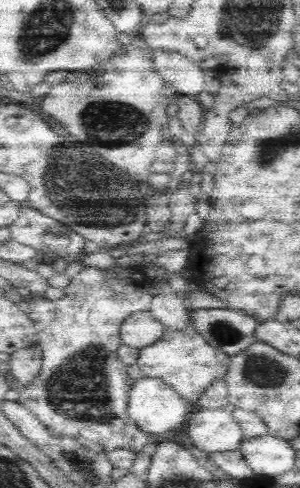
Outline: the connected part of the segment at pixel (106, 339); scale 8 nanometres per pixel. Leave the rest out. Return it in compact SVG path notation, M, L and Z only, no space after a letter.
M112 264L106 268L97 268L96 266L82 266L80 272L71 280L70 284L64 289L64 294L60 299L50 300L46 298L32 298L18 303L20 310L23 310L34 323L36 334L40 335L40 343L42 343L42 366L39 371L31 378L31 381L25 385L21 385L18 389L17 402L22 405L30 414L36 416L36 419L50 431L53 435L64 435L78 439L80 444L94 451L110 452L115 448L130 448L136 452L142 452L142 448L149 442L149 435L143 432L135 422L128 416L127 402L129 385L126 381L129 379L126 373L126 365L120 360L118 350L122 346L120 328L131 314L135 312L149 310L154 301L154 294L150 292L150 284L148 282L134 282L134 268L124 266L124 264Z

